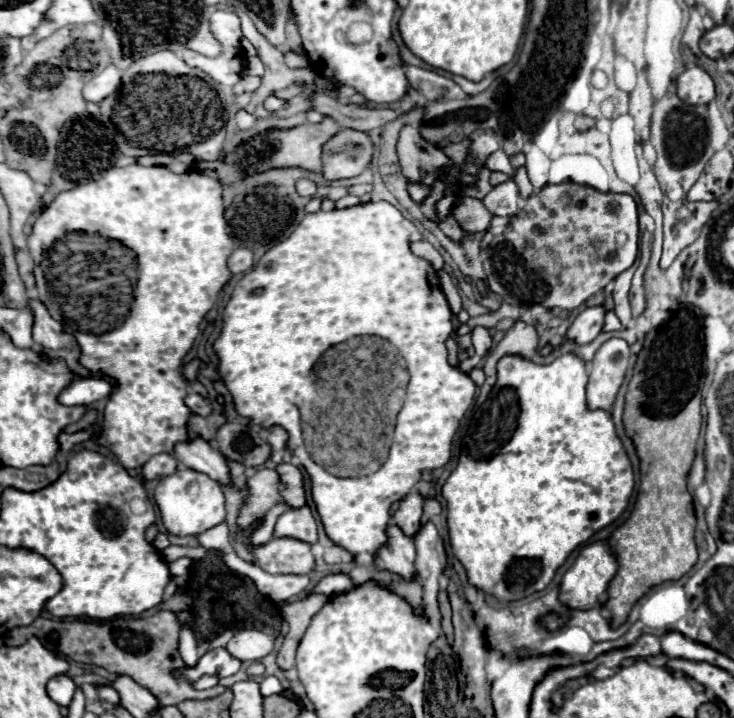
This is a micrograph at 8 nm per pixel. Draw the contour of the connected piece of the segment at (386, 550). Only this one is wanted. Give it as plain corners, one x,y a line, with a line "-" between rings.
390,526
388,528
388,542
386,542
386,546
382,546
378,550
378,558
376,558
378,568
398,574
406,582
412,582
418,578
416,568
414,568
414,560
416,560
416,550
414,550
412,538
404,536
398,526

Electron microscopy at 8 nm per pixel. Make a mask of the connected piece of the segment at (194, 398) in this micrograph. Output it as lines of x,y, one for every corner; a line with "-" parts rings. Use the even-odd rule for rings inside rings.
188,394
184,404
190,408
192,414
198,414
198,416
208,416
212,412
210,404
200,396
200,394

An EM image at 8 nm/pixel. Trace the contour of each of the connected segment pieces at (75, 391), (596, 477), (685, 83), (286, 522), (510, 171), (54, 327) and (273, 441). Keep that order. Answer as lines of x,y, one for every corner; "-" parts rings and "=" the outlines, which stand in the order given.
88,378
88,380
74,380
70,386
66,386
58,402
64,406
90,406
96,400
102,400
110,394
112,384
104,378
=
574,354
560,356
548,366
538,366
532,362
524,362
520,356
504,356
498,362
498,382
492,388
492,398
486,402
486,410
480,416
480,426
472,434
472,440
466,444
466,450
462,450
458,458
458,466
448,476
448,480
442,486
442,496
448,502
448,532
450,532
450,546
454,556
462,562
468,584
476,590
486,592
488,596
494,596
498,602
514,602
522,600
534,592
544,590
556,570
566,562
566,558
584,542
590,540
598,530
612,524
616,518
622,516
622,512
628,508
628,500
634,488
634,472
630,466
630,460
614,432
614,424
610,418
610,412
604,410
590,410
586,404
586,366
580,358
=
700,66
686,68
676,82
678,82
678,96
686,104
700,106
714,100
714,82
=
308,506
300,508
288,508
276,522
274,536
292,536
298,540
304,540
308,544
314,544
318,540
316,536
316,522
=
496,150
494,154
490,154
488,156
488,160
486,160
486,168
488,170
498,170
498,172
504,172
506,176
514,176
514,168
512,168
512,164
510,164
510,160
508,160
508,156
502,152
502,150
=
30,300
32,314
34,314
34,328
32,328
32,338
36,344
40,344
44,350
58,350
58,348
68,348
68,346
76,346
74,338
70,334
66,334
60,326
60,322
56,322
46,306
38,300
=
274,426
272,430
268,430
268,442
270,442
270,446
272,446
274,452
282,452
286,440
288,440
288,434
282,428

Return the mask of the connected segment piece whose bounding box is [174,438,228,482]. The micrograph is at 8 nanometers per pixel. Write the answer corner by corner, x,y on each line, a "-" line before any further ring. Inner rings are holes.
188,440
182,444
176,444
174,454
180,462
184,462
188,468
208,474
212,480
228,482
228,470
226,460
218,450
212,450
212,446
204,440

